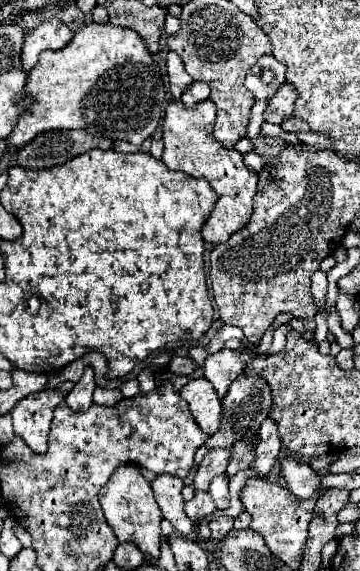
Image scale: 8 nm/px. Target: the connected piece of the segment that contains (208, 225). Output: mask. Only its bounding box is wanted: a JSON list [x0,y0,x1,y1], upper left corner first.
[163,99,257,245]

